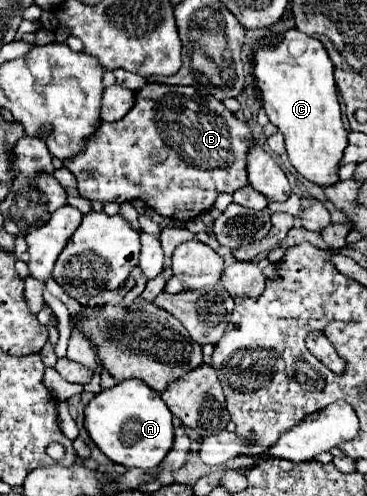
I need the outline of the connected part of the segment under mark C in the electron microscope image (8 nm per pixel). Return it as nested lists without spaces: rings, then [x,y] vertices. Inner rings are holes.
[[[289,29],[279,45],[255,51],[255,77],[263,95],[263,109],[269,121],[283,133],[291,165],[307,181],[329,187],[339,181],[339,163],[347,143],[347,131],[341,121],[333,63],[325,47],[297,29]]]

